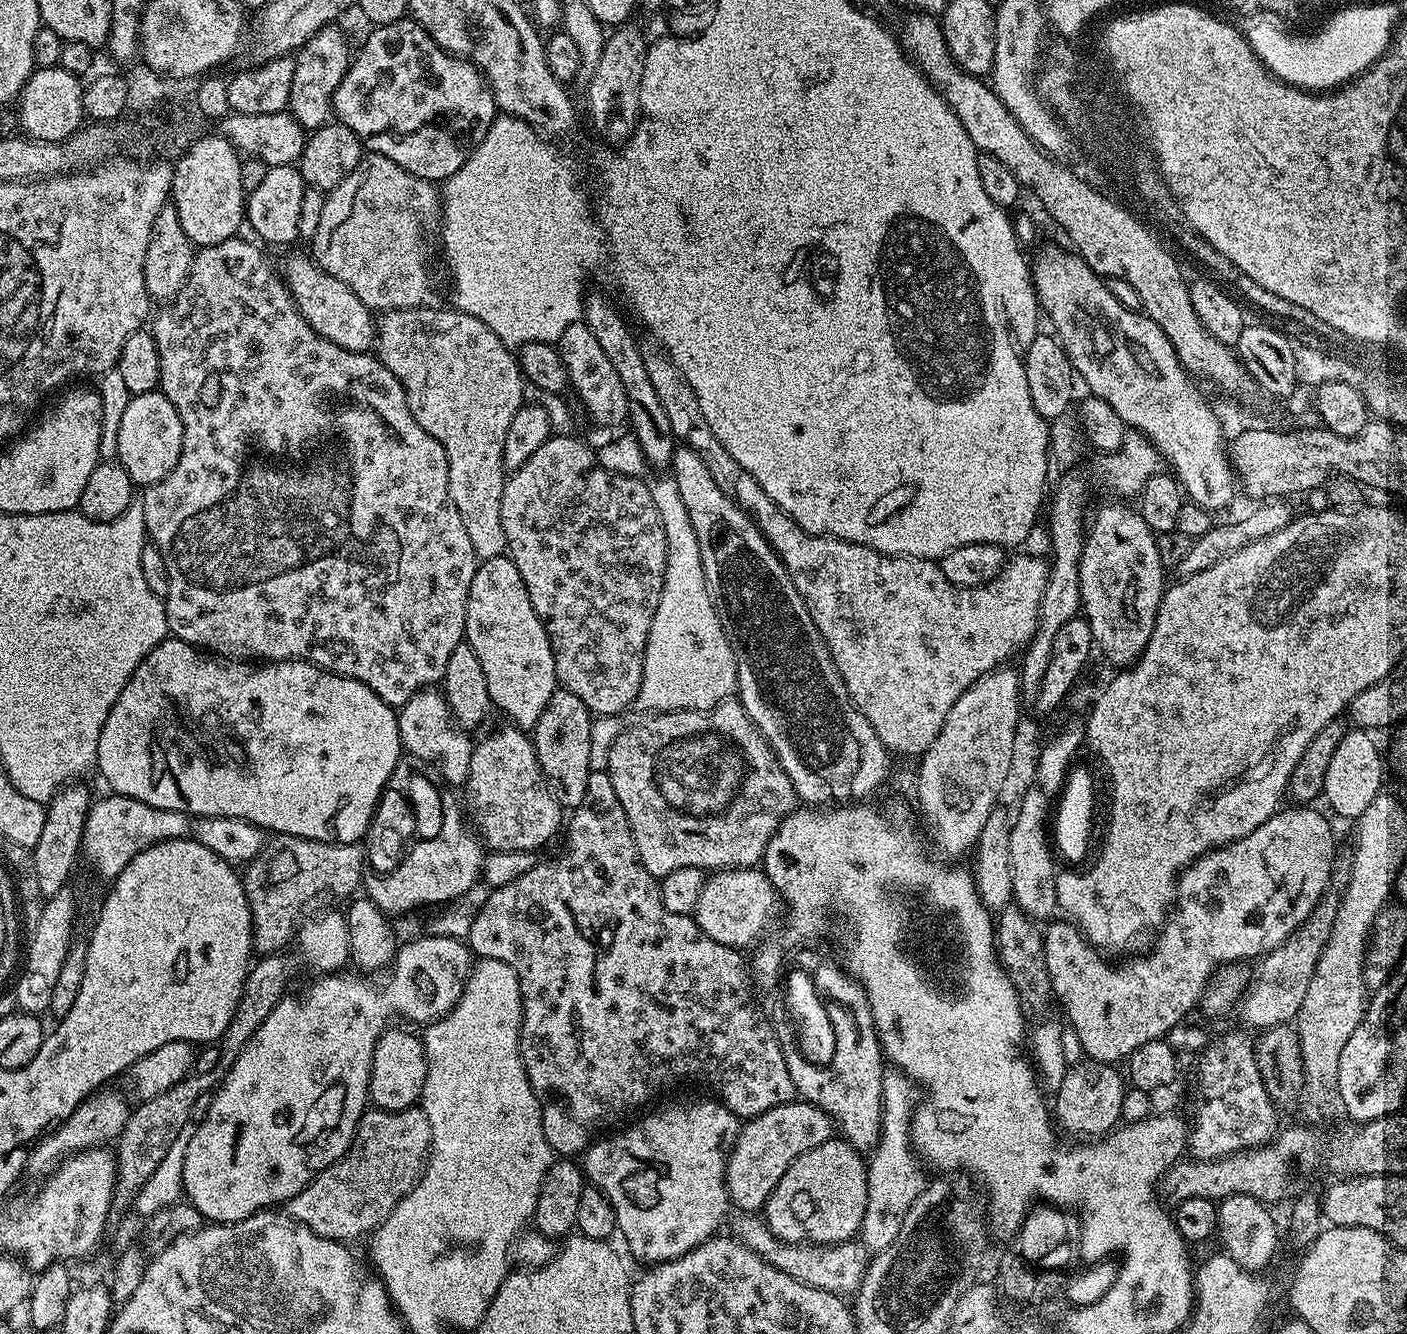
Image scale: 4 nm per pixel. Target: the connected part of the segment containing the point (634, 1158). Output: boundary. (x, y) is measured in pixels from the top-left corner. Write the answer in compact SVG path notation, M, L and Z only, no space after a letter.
M711 1099L702 1106L698 1104L678 1104L673 1103L672 1108L664 1108L661 1112L652 1112L649 1116L641 1115L637 1124L629 1123L625 1132L617 1131L615 1134L608 1134L605 1140L597 1139L588 1145L582 1153L582 1171L586 1177L587 1183L591 1187L602 1190L602 1194L606 1194L606 1198L610 1202L610 1206L614 1206L614 1214L616 1215L616 1226L619 1235L624 1235L624 1240L629 1244L628 1248L633 1252L632 1256L636 1260L641 1260L644 1266L661 1264L667 1260L678 1258L682 1254L686 1254L690 1250L694 1250L700 1243L711 1240L713 1236L721 1231L720 1223L723 1222L723 1216L730 1209L730 1201L728 1198L728 1187L726 1186L726 1178L724 1168L728 1165L728 1154L732 1151L732 1143L736 1141L736 1134L740 1131L741 1121L728 1111L728 1107L721 1104L717 1099Z

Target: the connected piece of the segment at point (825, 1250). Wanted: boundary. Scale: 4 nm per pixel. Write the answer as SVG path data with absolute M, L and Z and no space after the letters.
M740 1214L737 1217L735 1239L757 1252L763 1260L770 1262L784 1274L790 1274L790 1278L806 1286L837 1294L855 1294L860 1291L860 1284L868 1270L870 1253L859 1239L853 1238L844 1244L787 1244L768 1229L759 1215Z

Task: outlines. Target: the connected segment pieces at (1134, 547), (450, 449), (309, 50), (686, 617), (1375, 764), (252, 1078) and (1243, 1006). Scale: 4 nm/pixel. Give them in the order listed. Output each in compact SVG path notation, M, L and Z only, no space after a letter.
M1116 502L1120 504L1104 504L1096 513L1091 513L1090 519L1086 524L1084 534L1084 545L1082 546L1082 558L1080 559L1080 607L1082 615L1088 621L1090 626L1090 634L1092 635L1093 645L1113 664L1113 669L1128 670L1139 660L1141 654L1146 650L1146 646L1150 642L1150 634L1154 634L1154 622L1158 618L1158 610L1160 603L1166 591L1166 583L1164 584L1164 576L1166 570L1162 566L1162 558L1158 554L1158 536L1150 530L1150 526L1146 526L1146 522L1141 518L1139 511L1135 507L1127 508L1127 503Z
M455 307L448 308L403 308L383 313L376 325L374 352L398 378L404 388L410 414L446 450L446 462L450 470L450 498L458 506L462 526L474 545L480 560L489 560L505 555L508 543L502 530L502 490L506 479L506 469L502 458L506 446L506 433L510 431L510 422L514 414L525 403L524 388L526 381L520 370L519 359L513 349L506 347L486 326L465 312L457 312Z
M336 22L322 26L318 34L311 36L294 53L294 78L290 81L287 111L305 130L315 130L329 123L333 115L332 95L338 90L338 82L348 73L354 52L348 49L348 36L340 26Z
M668 548L662 594L658 598L658 610L654 614L654 622L650 622L650 634L646 642L639 707L649 708L647 711L652 714L661 710L707 713L725 703L731 697L728 695L735 692L736 655L708 593L700 551L698 548Z
M1353 727L1351 730L1345 731L1342 742L1338 742L1333 756L1330 758L1330 766L1326 766L1326 782L1322 793L1322 800L1325 800L1334 811L1340 816L1345 816L1349 822L1355 821L1366 810L1366 806L1370 806L1370 802L1374 802L1374 798L1381 795L1384 784L1384 768L1386 772L1386 760L1382 755L1382 748L1376 745L1376 740L1371 731Z
M425 934L421 940L412 940L409 944L401 943L397 947L395 960L379 979L368 974L357 974L355 971L352 973L348 972L349 970L344 970L339 974L321 975L309 988L302 989L297 996L286 994L281 998L278 1006L274 1006L274 1010L270 1010L270 1018L266 1018L266 1022L262 1022L262 1026L254 1031L253 1037L246 1042L245 1048L238 1054L237 1061L225 1074L219 1087L215 1089L212 1105L206 1118L192 1128L190 1146L186 1146L186 1162L182 1166L183 1195L186 1197L187 1203L193 1204L205 1221L214 1224L242 1222L242 1218L250 1218L256 1212L287 1205L290 1198L299 1194L319 1172L326 1170L334 1162L338 1162L338 1158L342 1158L351 1146L358 1122L364 1117L370 1104L368 1075L372 1069L372 1055L376 1049L376 1040L384 1032L387 1032L390 1025L395 1021L392 1019L395 1018L396 1011L399 1008L404 1008L405 1018L413 1020L414 1023L420 1024L419 1026L427 1026L433 1020L441 1020L460 1001L460 995L464 993L468 975L472 973L473 967L473 953L463 939L454 936Z
M1336 861L1331 868L1330 882L1322 892L1318 905L1314 906L1314 910L1307 916L1306 922L1297 927L1286 942L1280 943L1278 947L1268 952L1267 956L1261 957L1253 967L1249 975L1248 988L1241 996L1238 1005L1238 1013L1240 1012L1241 1018L1248 1025L1256 1027L1256 1030L1295 1021L1310 988L1310 979L1313 978L1314 970L1317 968L1318 958L1321 957L1322 950L1329 941L1341 899L1349 888L1351 869L1349 861Z

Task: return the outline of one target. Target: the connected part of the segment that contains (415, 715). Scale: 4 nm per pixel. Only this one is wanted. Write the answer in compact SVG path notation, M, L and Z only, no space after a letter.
M424 689L408 699L397 711L399 724L399 736L403 749L414 756L422 756L426 762L444 762L444 772L442 774L444 782L450 786L465 785L468 781L470 758L474 747L473 741L470 742L469 736L462 728L458 727L452 718L452 711L449 710L447 699L441 691L437 689Z

